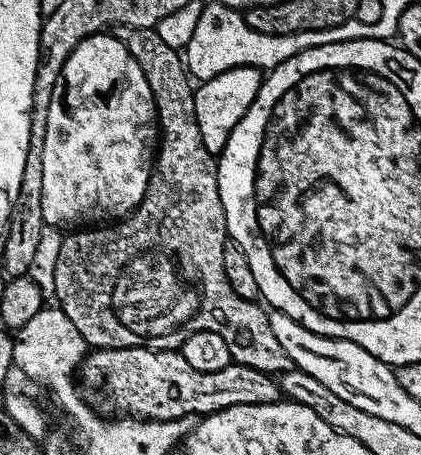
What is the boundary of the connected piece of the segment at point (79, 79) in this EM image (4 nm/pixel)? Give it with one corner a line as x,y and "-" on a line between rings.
110,32
94,34
85,40
81,40
81,44
77,44
77,48
73,48
69,60
65,60
63,77
60,78
57,93
53,96
53,104
49,104
49,124
45,128
45,144
41,156
41,212
43,213
44,223
56,228
64,228
63,226
69,226
67,228
87,228
92,224
111,224
116,220
126,218
128,214
132,214
141,204
151,179
153,147
157,142
157,130
152,125
155,121
154,94
150,91
149,83
141,70
140,64
137,64
137,60
130,55
126,44
119,39
115,39

